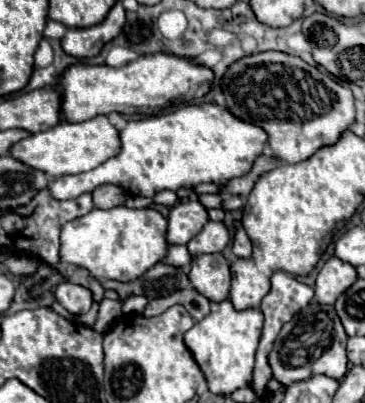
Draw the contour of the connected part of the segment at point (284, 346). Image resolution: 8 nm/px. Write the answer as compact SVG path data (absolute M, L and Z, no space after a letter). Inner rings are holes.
M309 303L303 311L299 311L289 323L283 325L275 347L269 355L269 363L273 369L273 375L277 381L291 385L295 381L309 379L311 375L327 375L333 379L343 379L347 373L347 333L343 331L343 325L335 313L333 305L321 305L321 303Z

